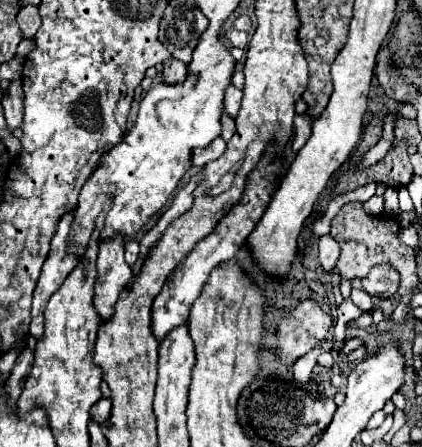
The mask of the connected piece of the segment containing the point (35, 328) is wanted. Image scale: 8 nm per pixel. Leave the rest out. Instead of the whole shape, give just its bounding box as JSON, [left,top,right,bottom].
[30,214,78,340]

